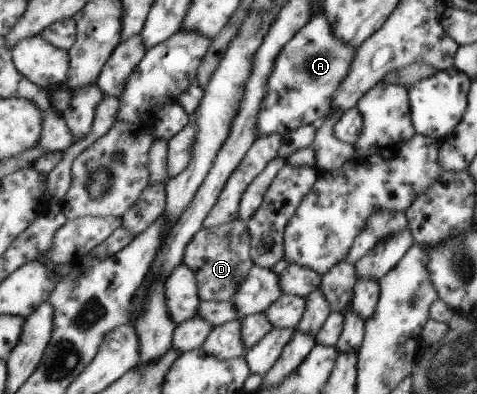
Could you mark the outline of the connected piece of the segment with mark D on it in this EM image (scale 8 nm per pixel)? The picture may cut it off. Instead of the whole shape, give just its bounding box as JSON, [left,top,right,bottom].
[183,220,254,301]

